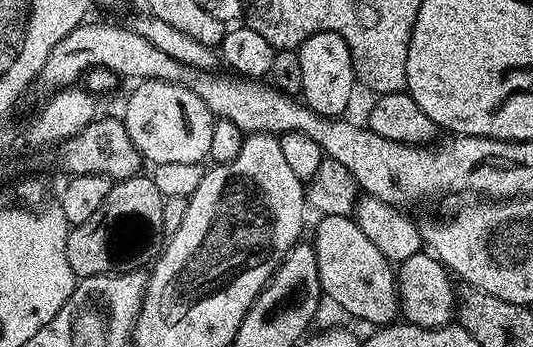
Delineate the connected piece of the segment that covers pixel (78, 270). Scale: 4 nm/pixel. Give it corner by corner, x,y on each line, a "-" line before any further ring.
136,175
123,181
115,181
105,203
93,214
93,219
85,219
83,225
76,225
67,234
67,258
69,267
76,275
93,273
122,273
125,267
140,264
139,257
155,245
155,233
163,233
161,191
151,182
150,176

